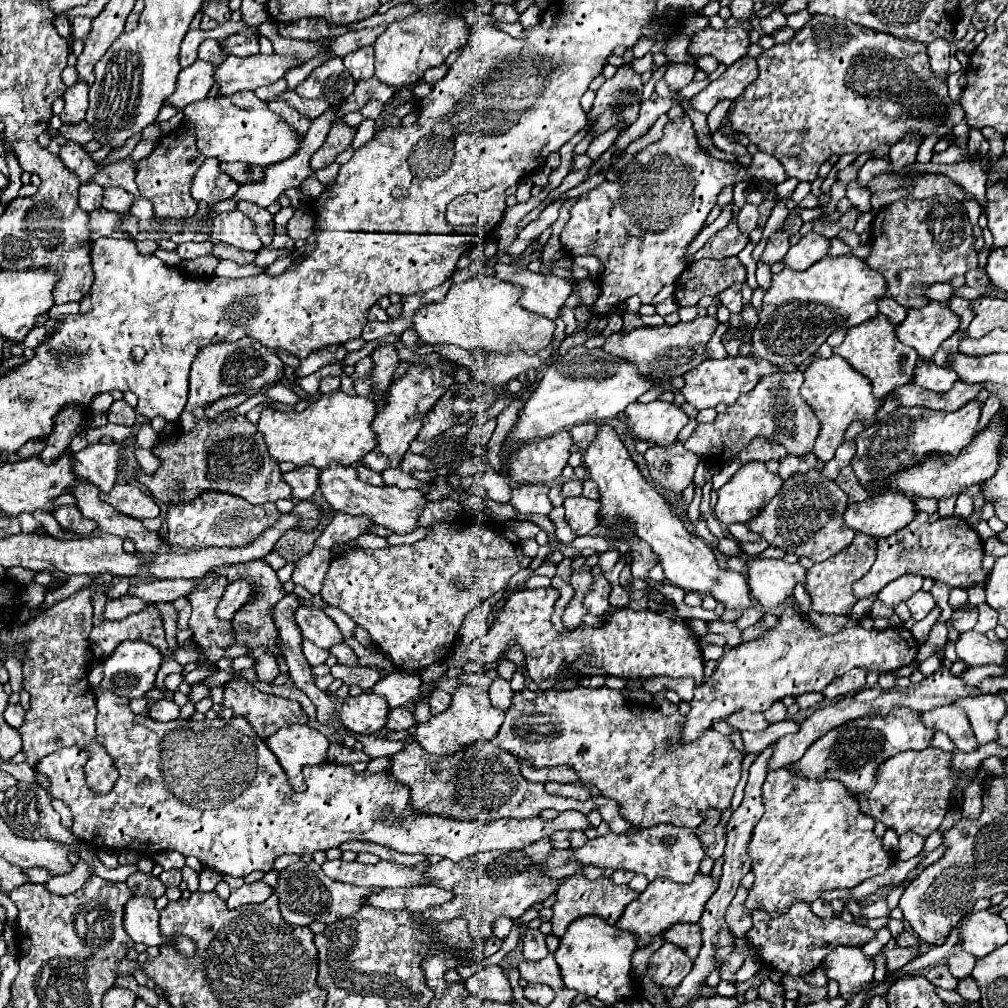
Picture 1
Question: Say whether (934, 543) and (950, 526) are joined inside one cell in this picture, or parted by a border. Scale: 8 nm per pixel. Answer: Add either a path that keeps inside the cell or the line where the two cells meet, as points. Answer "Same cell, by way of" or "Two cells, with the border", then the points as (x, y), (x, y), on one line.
Same cell, by way of (944, 537)

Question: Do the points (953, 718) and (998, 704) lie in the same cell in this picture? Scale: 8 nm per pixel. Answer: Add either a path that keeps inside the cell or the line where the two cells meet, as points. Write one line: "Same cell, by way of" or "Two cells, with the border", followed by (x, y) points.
Two cells, with the border (952, 704), (965, 712), (974, 731), (974, 736), (980, 744)

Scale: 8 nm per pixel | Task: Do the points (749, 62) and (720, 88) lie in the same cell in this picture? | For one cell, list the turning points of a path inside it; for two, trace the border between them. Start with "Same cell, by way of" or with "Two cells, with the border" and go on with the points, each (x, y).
Same cell, by way of (735, 76)

